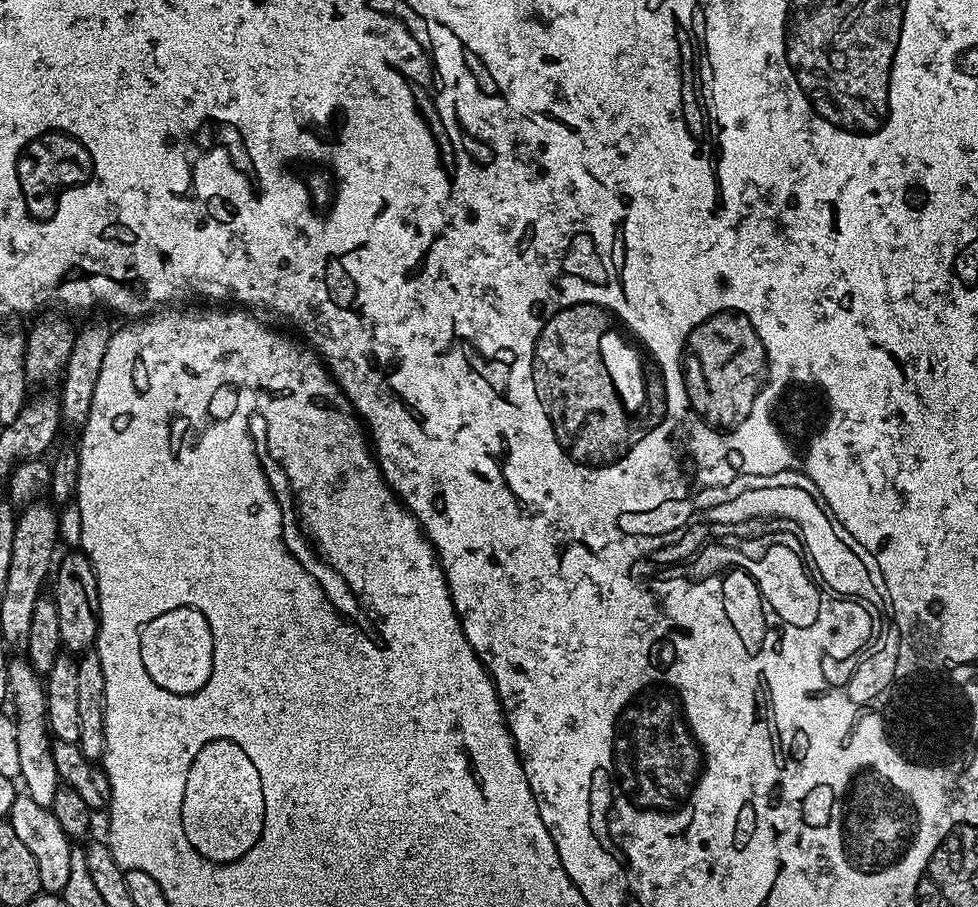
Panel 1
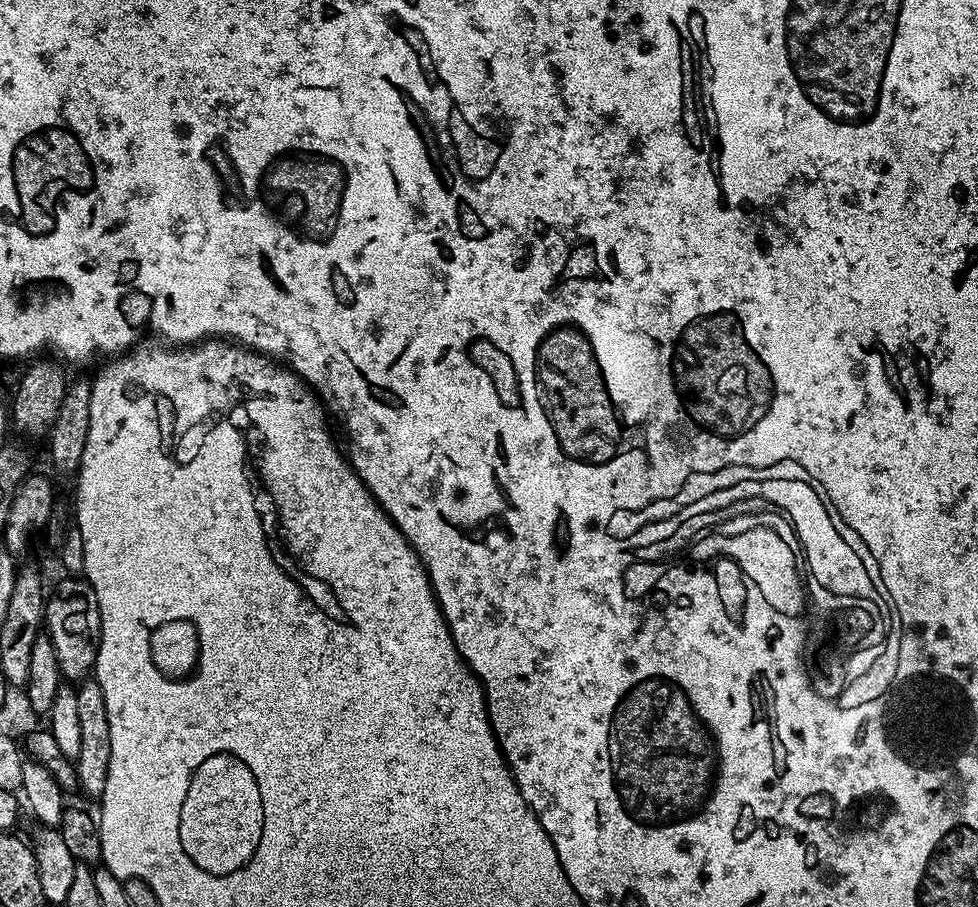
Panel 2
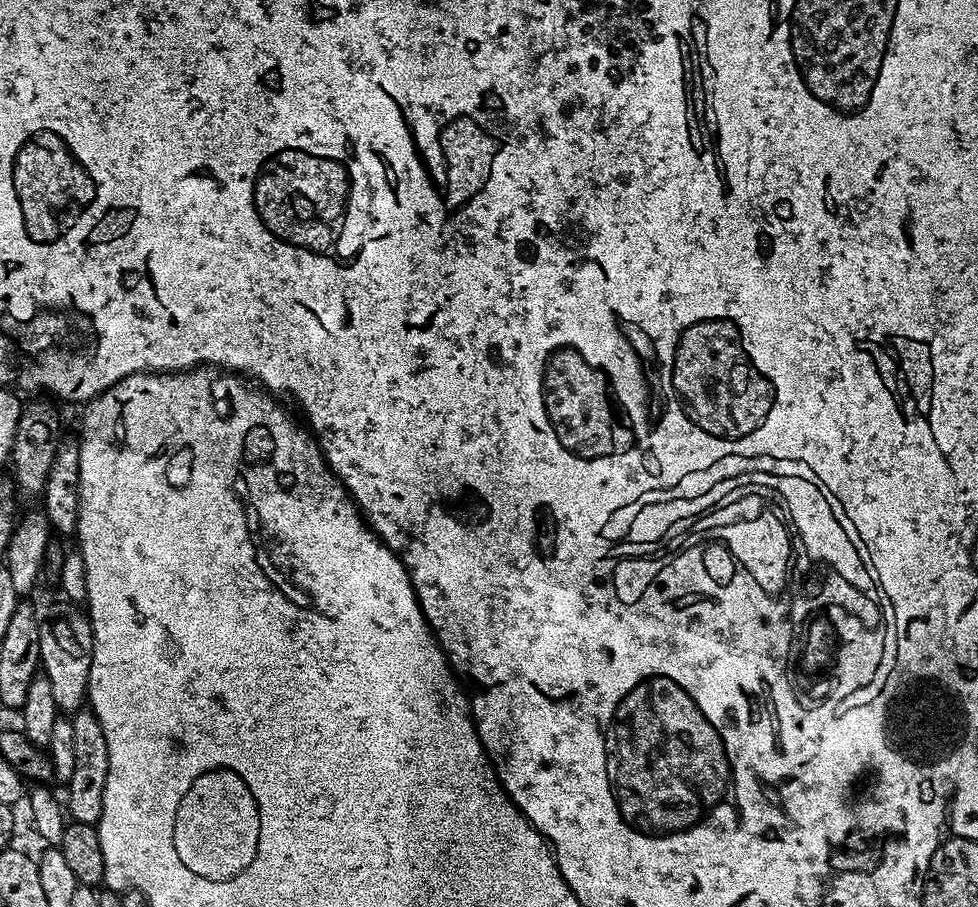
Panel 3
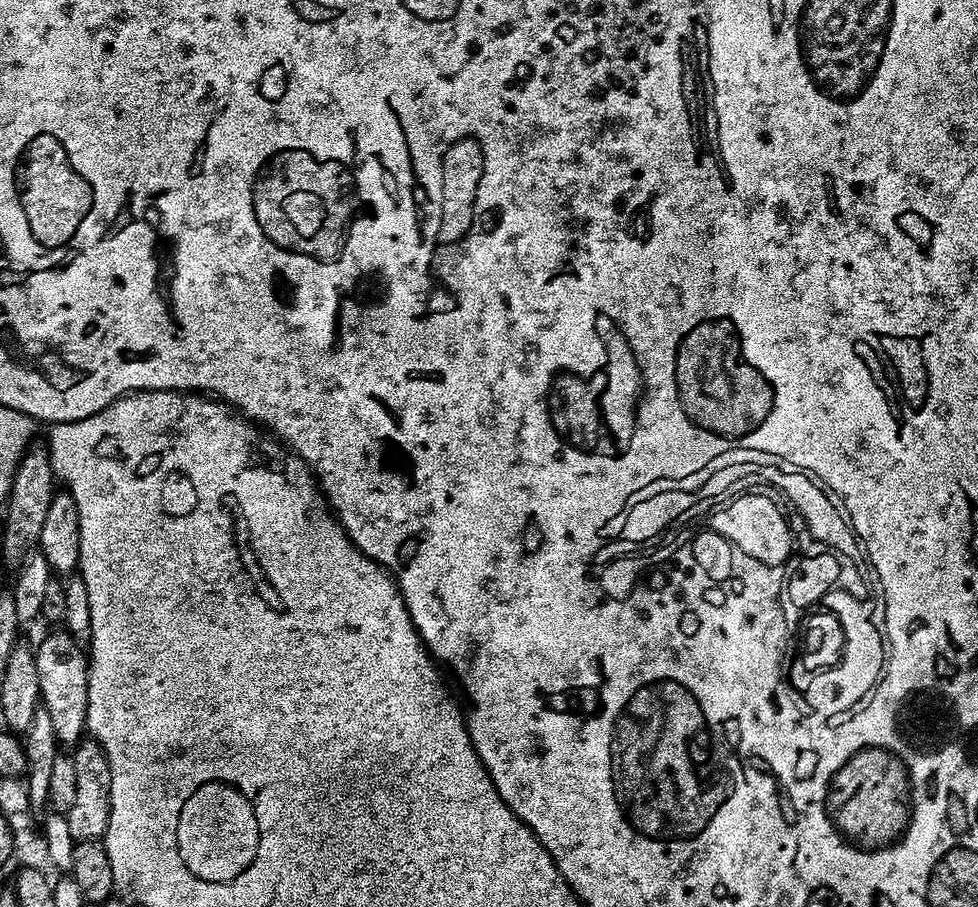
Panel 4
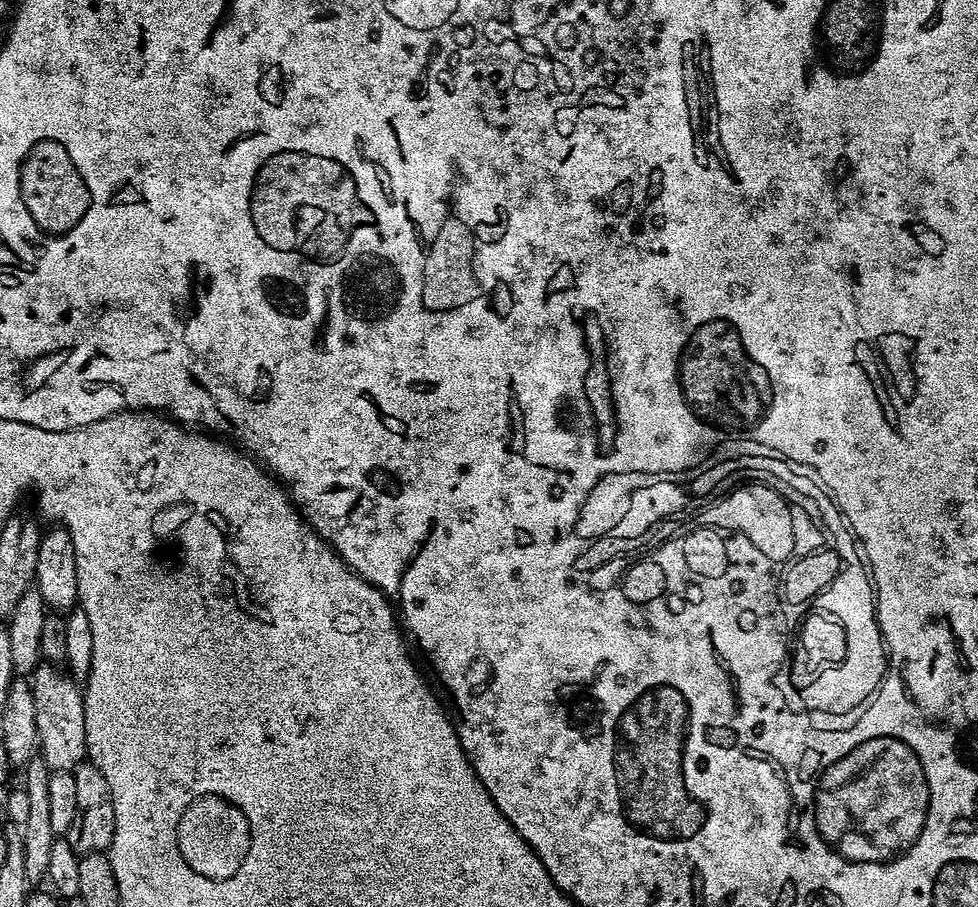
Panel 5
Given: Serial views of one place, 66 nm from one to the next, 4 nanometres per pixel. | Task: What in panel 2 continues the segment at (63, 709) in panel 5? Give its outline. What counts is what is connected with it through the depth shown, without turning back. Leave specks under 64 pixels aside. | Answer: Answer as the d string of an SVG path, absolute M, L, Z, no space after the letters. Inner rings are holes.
M64 579L68 580L62 581L57 586L56 593L47 597L44 606L44 628L54 646L61 677L68 682L80 682L96 667L102 618L98 610L98 600L87 579Z

